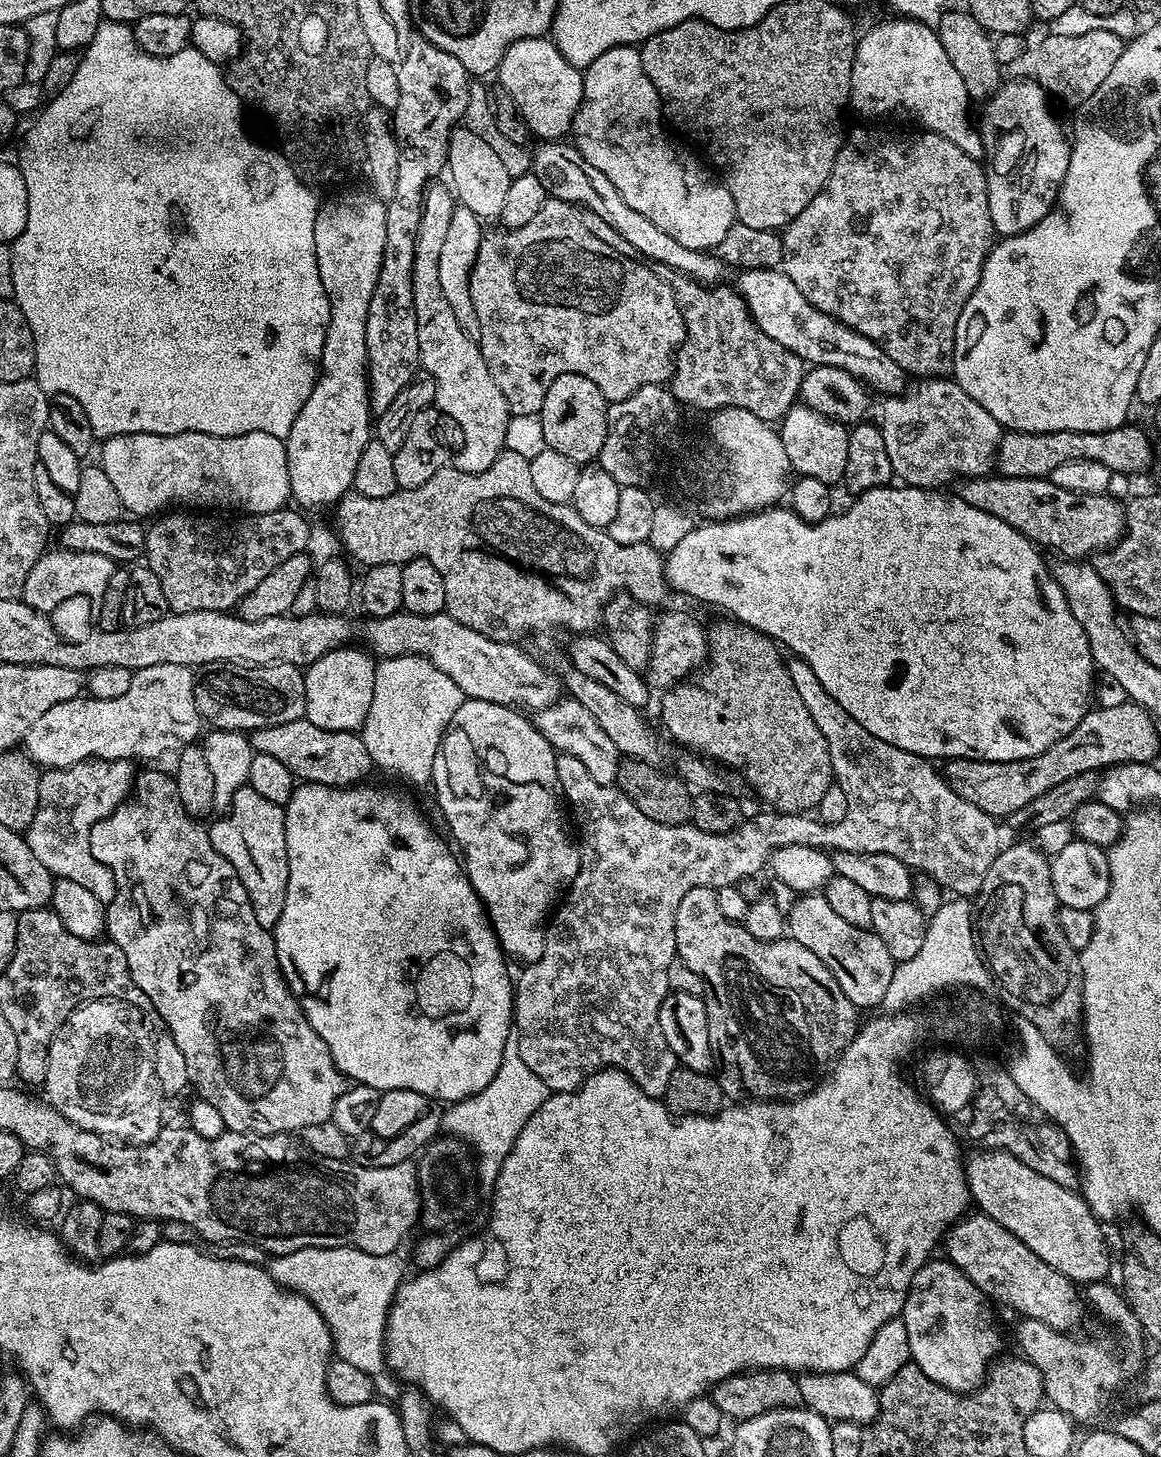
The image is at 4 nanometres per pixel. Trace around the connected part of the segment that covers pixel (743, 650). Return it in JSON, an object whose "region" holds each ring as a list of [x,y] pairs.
{"region":[[[732,618],[724,619],[728,620],[720,620],[713,628],[707,629],[708,655],[695,677],[696,684],[681,682],[674,690],[665,691],[661,695],[664,697],[660,700],[660,716],[669,732],[688,747],[685,749],[695,750],[713,761],[721,760],[732,768],[744,768],[749,786],[766,803],[776,804],[777,813],[811,813],[818,802],[822,802],[822,794],[826,794],[834,783],[832,755],[826,738],[822,730],[818,730],[810,710],[806,710],[806,702],[802,702],[794,678],[788,673],[785,657],[780,657],[777,641],[748,624]]]}

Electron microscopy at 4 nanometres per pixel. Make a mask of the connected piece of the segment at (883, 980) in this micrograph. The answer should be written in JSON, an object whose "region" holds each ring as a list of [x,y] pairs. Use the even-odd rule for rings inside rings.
{"region":[[[804,894],[796,901],[796,905],[786,913],[786,928],[791,939],[796,940],[806,950],[818,954],[838,978],[838,986],[842,986],[842,994],[854,1002],[857,1010],[864,1008],[880,1008],[882,998],[886,998],[886,989],[890,986],[890,978],[894,978],[897,962],[886,950],[886,942],[878,938],[878,934],[867,928],[850,926],[846,918],[841,918],[826,902],[823,894]]]}

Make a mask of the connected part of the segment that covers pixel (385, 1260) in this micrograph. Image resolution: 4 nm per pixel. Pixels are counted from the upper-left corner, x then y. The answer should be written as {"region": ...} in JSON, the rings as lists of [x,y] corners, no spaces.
{"region":[[[303,1248],[285,1256],[272,1256],[267,1261],[266,1271],[281,1288],[305,1296],[322,1314],[326,1326],[332,1331],[332,1346],[339,1359],[350,1362],[357,1370],[362,1370],[372,1380],[372,1391],[381,1401],[392,1402],[401,1395],[402,1388],[397,1377],[392,1375],[386,1355],[386,1333],[388,1330],[388,1311],[392,1300],[405,1279],[404,1264],[399,1255],[379,1256],[366,1254],[357,1248]]]}

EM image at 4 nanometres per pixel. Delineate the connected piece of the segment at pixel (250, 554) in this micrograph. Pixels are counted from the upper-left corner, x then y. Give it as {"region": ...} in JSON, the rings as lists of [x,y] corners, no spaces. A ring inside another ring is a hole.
{"region":[[[285,506],[267,512],[266,514],[240,514],[235,518],[237,520],[219,520],[216,514],[197,514],[192,510],[176,510],[171,514],[164,514],[155,521],[157,522],[153,528],[147,529],[144,538],[144,552],[146,553],[146,567],[154,570],[154,574],[158,574],[158,582],[162,585],[162,594],[166,594],[166,602],[168,603],[169,613],[174,612],[228,612],[235,609],[242,598],[246,598],[246,594],[250,594],[250,590],[254,590],[254,586],[258,586],[258,582],[262,582],[262,578],[266,578],[266,574],[270,574],[277,566],[282,566],[282,562],[286,562],[286,558],[290,558],[294,554],[305,551],[309,546],[308,539],[311,538],[312,532],[308,529],[308,524],[296,512],[291,512],[291,507]]]}

